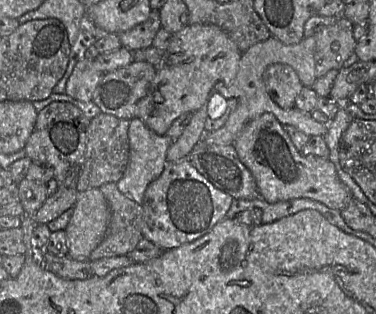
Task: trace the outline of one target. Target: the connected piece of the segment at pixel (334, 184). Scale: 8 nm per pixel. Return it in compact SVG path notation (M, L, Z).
M264 113L248 122L233 146L240 161L252 173L259 197L268 203L307 198L342 210L353 198L350 189L339 178L335 165L326 158L303 155L272 113Z

